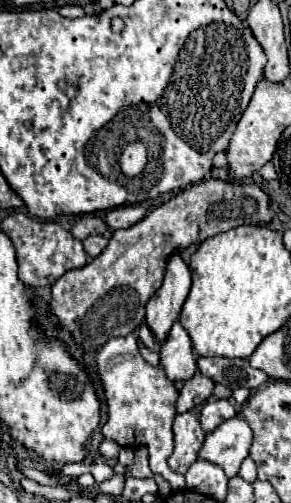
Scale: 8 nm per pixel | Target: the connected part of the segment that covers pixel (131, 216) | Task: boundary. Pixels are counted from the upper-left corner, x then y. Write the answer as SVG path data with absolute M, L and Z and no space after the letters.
M121 206L121 208L113 208L105 214L105 224L109 230L129 228L131 224L139 222L143 216L145 216L145 208L141 208L141 206Z

